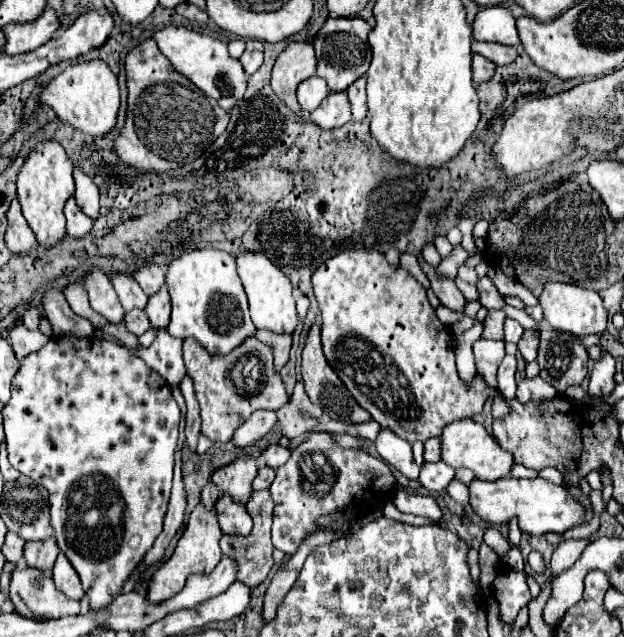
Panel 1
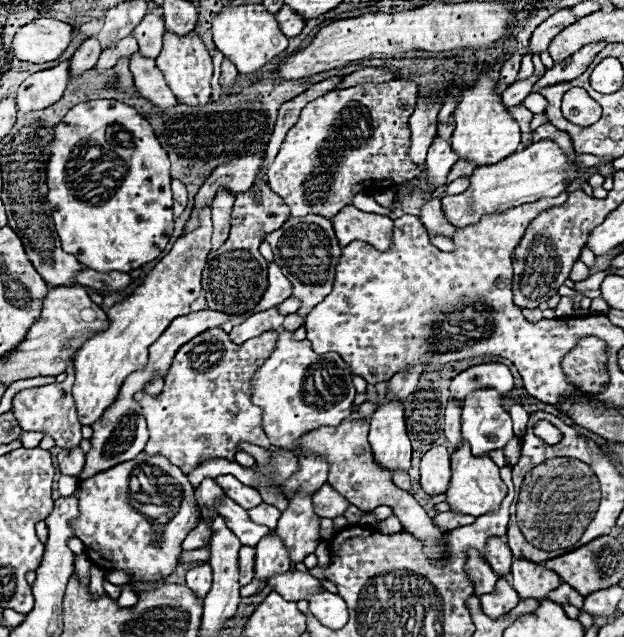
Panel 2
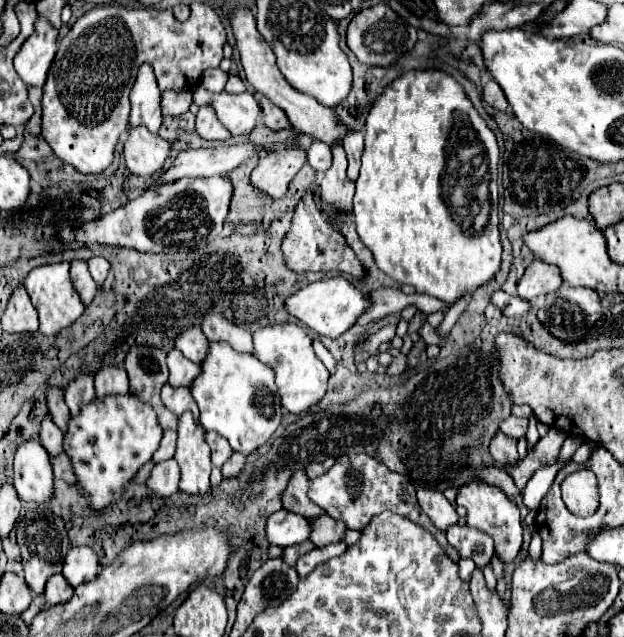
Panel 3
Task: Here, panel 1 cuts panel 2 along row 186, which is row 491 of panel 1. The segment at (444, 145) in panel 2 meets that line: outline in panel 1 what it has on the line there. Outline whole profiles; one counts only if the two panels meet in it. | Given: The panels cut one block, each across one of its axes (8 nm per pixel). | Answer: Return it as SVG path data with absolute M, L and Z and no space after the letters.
M442 460L440 462L424 462L422 468L420 468L420 476L418 476L418 482L428 490L428 492L440 492L448 486L448 482L454 478L454 470L444 464Z

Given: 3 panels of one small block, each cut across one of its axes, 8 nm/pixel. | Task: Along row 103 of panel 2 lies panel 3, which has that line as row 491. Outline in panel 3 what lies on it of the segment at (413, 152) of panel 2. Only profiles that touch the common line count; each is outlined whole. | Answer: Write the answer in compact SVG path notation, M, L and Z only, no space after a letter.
M418 490L418 502L422 506L422 510L426 512L426 516L430 518L430 522L446 532L448 526L458 524L458 514L454 510L454 506L444 498L442 492L436 490Z

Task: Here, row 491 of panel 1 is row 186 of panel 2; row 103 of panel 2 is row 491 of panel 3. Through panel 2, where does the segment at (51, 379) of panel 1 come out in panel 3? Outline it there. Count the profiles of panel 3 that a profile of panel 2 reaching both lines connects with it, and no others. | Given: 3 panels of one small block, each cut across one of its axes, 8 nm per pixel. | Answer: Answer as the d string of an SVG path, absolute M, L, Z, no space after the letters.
M132 394L108 396L104 400L96 398L94 404L82 406L76 418L70 418L64 450L72 458L78 486L90 498L94 510L102 510L120 498L122 488L158 450L160 438L162 428L154 410Z

